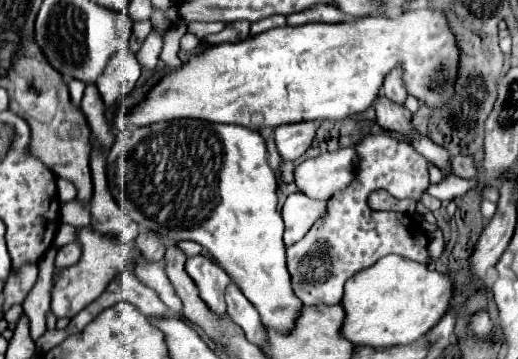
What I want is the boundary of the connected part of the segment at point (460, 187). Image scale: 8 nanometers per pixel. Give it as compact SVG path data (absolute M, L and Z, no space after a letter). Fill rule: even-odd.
M443 175L443 179L439 183L429 185L427 192L441 202L447 202L457 196L465 195L473 187L475 187L475 181L471 181L471 179L461 179L455 175Z

